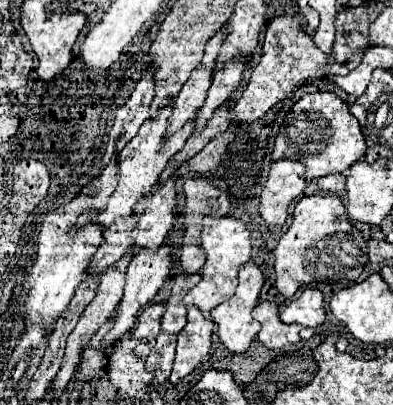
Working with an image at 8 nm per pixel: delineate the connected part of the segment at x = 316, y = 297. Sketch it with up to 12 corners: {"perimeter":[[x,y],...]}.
{"perimeter":[[306,288],[280,310],[286,324],[316,328],[326,320],[324,294]]}

